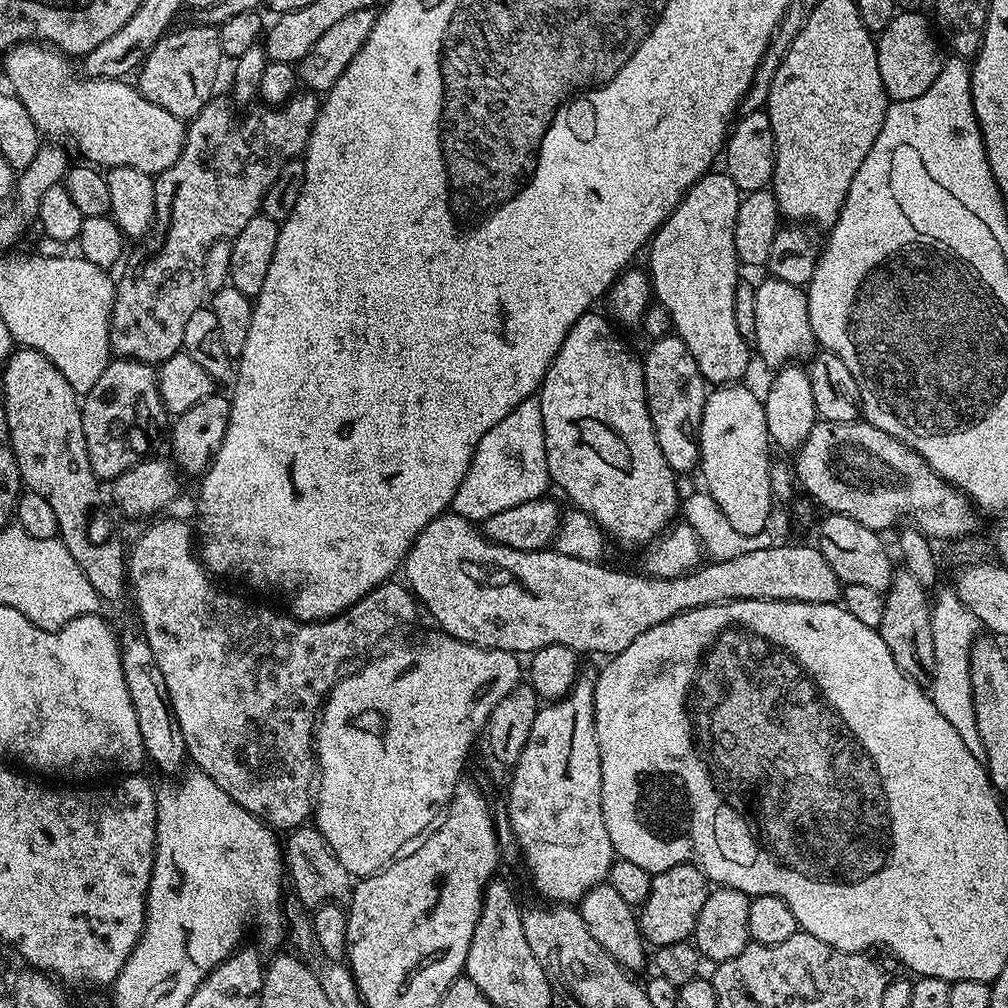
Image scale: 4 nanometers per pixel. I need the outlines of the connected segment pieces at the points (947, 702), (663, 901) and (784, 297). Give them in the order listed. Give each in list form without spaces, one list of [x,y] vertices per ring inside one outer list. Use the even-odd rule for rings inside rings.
[[[955,591],[935,593],[932,609],[932,633],[934,634],[934,666],[930,673],[932,688],[930,695],[934,706],[942,713],[942,718],[958,730],[962,742],[970,749],[974,758],[986,758],[986,750],[982,746],[982,738],[978,738],[978,726],[974,726],[974,698],[970,690],[970,650],[978,633],[980,623],[974,614],[956,596]]]
[[[692,864],[670,866],[670,870],[655,873],[650,894],[638,908],[641,936],[652,946],[687,941],[696,931],[698,914],[702,914],[702,905],[709,891],[708,877],[701,868],[695,868]]]
[[[764,278],[756,284],[754,294],[754,352],[772,370],[779,370],[793,362],[808,362],[816,355],[816,335],[810,326],[808,293],[801,285]]]

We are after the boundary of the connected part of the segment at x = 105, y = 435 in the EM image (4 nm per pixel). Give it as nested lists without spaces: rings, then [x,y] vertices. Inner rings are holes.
[[[116,358],[102,370],[102,378],[94,382],[89,392],[83,393],[80,413],[82,414],[82,434],[86,434],[86,450],[90,466],[96,479],[101,482],[117,480],[123,472],[130,470],[149,455],[148,436],[156,440],[160,436],[160,419],[166,416],[164,403],[156,381],[157,369],[142,360]]]

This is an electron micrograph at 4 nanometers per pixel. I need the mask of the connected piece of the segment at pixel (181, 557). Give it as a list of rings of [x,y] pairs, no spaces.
[[[163,518],[157,524],[152,524],[136,540],[136,545],[130,548],[130,563],[127,565],[128,580],[131,591],[136,592],[136,608],[140,611],[139,627],[144,629],[146,642],[150,642],[150,650],[154,650],[154,662],[158,662],[158,670],[162,670],[162,679],[166,681],[166,690],[170,694],[172,713],[176,715],[178,726],[182,730],[184,750],[189,761],[192,760],[197,769],[205,772],[242,810],[254,814],[263,820],[273,830],[293,830],[299,828],[313,815],[314,812],[314,777],[318,772],[318,765],[314,755],[314,733],[318,723],[320,710],[328,693],[342,675],[343,666],[347,660],[360,656],[371,644],[376,644],[387,632],[395,630],[399,624],[408,624],[416,616],[418,601],[403,583],[385,582],[379,584],[370,594],[363,596],[354,606],[350,606],[337,616],[328,620],[298,620],[287,611],[275,612],[264,604],[255,604],[252,600],[243,600],[232,592],[219,592],[216,589],[217,581],[213,579],[207,568],[204,567],[197,549],[194,547],[194,532],[187,520],[173,520]]]

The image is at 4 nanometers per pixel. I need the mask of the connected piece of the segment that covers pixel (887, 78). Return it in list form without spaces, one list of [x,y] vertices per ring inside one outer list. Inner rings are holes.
[[[899,11],[877,39],[879,73],[888,99],[893,103],[909,101],[924,94],[941,72],[944,61],[944,54],[940,52],[942,46],[933,30],[931,19],[916,11]]]

